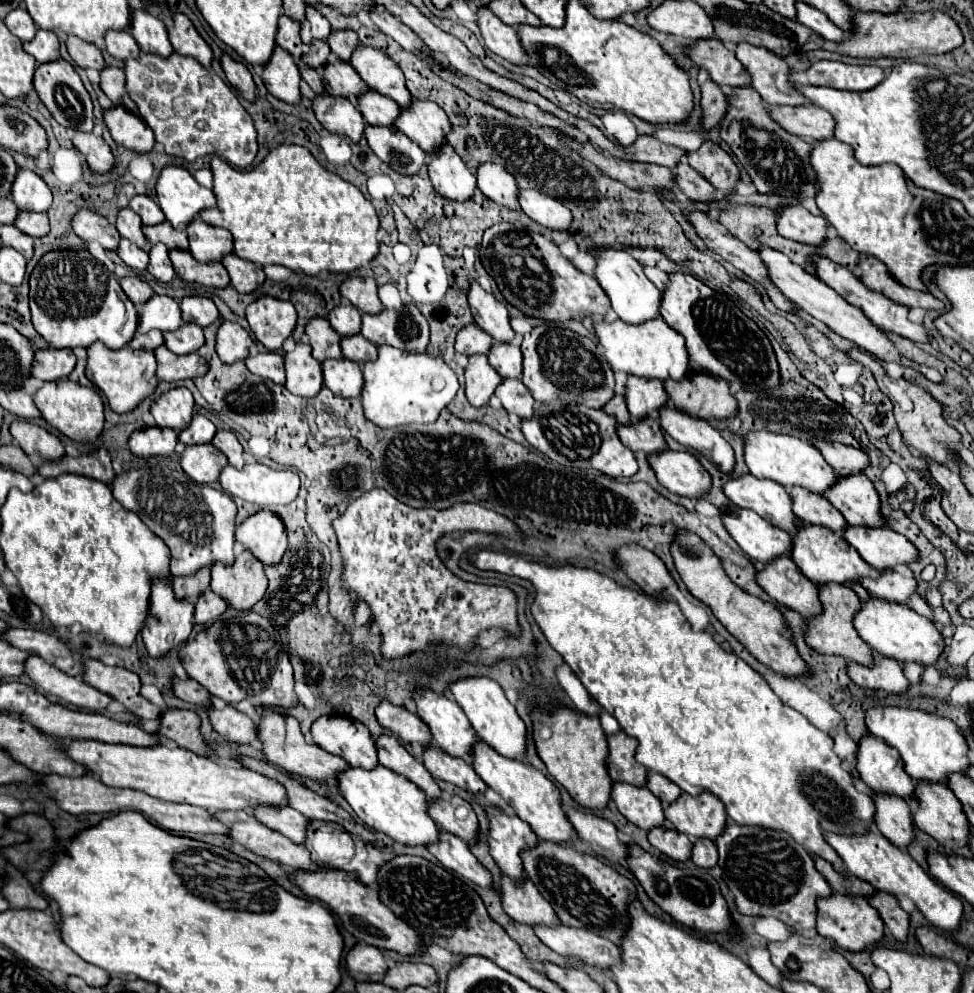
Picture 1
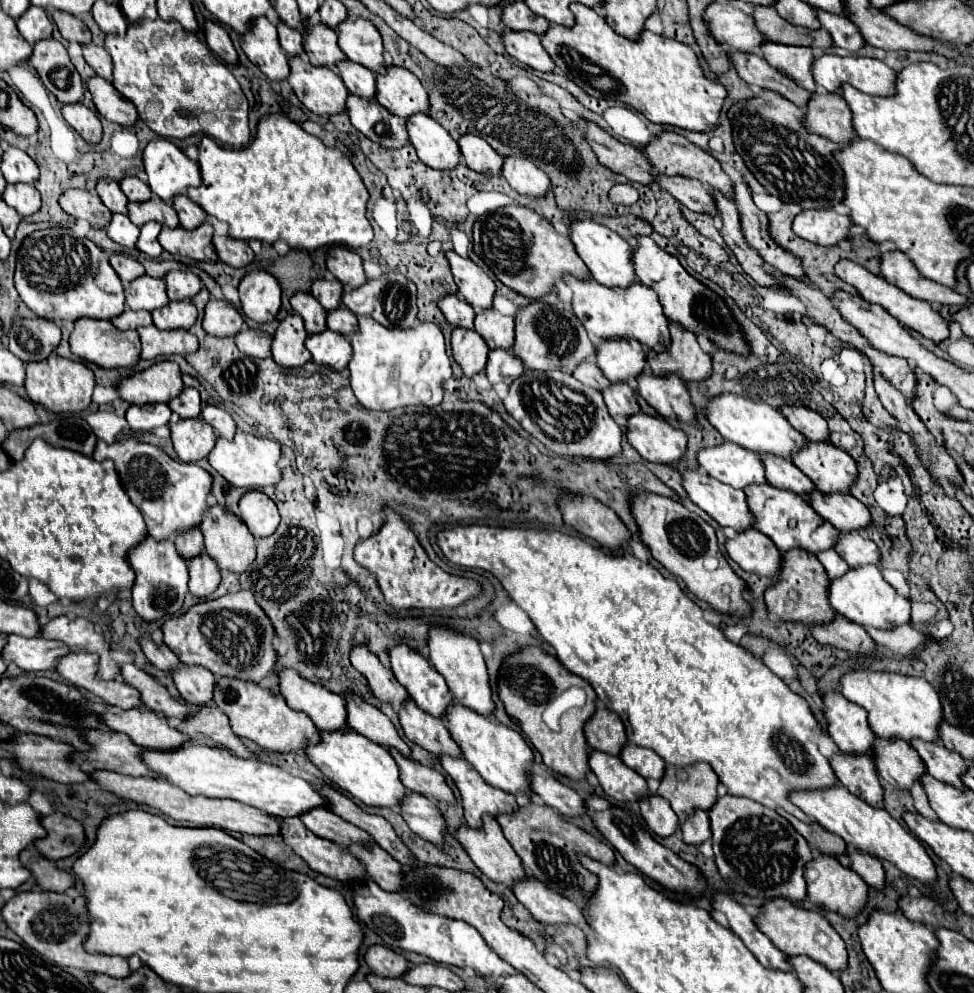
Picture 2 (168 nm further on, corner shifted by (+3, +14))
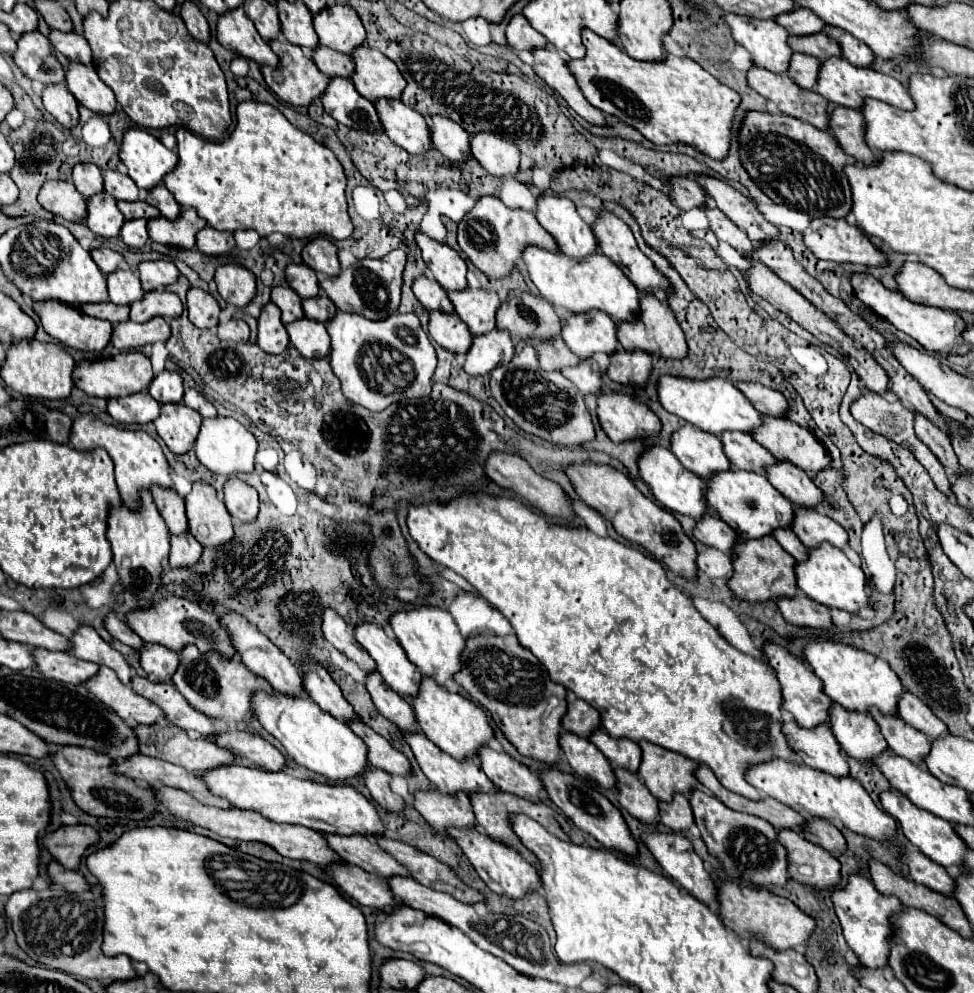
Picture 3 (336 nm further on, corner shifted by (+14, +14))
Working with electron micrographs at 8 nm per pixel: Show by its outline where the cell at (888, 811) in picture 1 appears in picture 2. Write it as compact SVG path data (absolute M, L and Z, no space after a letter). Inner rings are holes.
M836 753L830 757L830 765L838 781L854 795L862 797L870 805L878 805L882 801L884 791L882 791L882 785L878 783L876 767L868 755Z

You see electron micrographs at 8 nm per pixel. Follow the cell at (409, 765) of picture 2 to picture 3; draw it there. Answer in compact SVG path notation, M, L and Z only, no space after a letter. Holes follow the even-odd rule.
M355 721L355 723L349 723L349 727L369 747L369 763L375 769L381 769L389 775L401 775L401 777L411 775L409 759L401 751L391 747L391 743L387 739L383 739L381 735L377 735L369 725Z

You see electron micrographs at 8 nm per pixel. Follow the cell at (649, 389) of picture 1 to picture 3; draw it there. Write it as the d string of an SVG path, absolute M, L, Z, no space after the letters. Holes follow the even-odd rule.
M585 313L585 317L571 317L565 321L563 327L563 339L567 347L581 359L591 359L595 353L607 353L613 355L617 351L617 323L611 317L605 317L605 313Z

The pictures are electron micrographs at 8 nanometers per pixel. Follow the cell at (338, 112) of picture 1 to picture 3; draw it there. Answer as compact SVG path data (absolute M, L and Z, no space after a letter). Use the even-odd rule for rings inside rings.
M281 37L269 41L269 47L273 49L275 55L281 57L281 61L279 61L279 67L275 71L271 67L263 67L261 71L263 71L265 83L269 85L269 89L273 89L277 93L279 99L283 99L285 103L295 105L295 107L307 107L307 105L311 105L315 99L319 99L325 93L325 89L329 85L329 77L325 77L317 69L317 65L303 53L301 47L291 45L289 41L285 41Z

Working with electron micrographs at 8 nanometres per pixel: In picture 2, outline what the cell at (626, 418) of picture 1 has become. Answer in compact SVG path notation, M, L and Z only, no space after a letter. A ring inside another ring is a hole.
M582 361L582 363L572 371L572 375L574 375L578 381L582 381L584 385L590 385L590 387L594 387L594 389L598 389L598 391L602 391L602 389L606 389L606 387L610 385L610 381L604 377L604 373L600 373L600 367L598 367L594 361Z

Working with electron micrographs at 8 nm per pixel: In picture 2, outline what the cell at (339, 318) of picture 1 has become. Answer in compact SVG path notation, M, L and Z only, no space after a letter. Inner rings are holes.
M316 279L310 293L322 303L324 309L336 309L342 303L342 283L336 279Z

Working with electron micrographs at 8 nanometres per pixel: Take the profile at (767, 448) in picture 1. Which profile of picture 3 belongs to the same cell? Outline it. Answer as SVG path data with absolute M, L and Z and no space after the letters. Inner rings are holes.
M661 377L659 401L669 413L713 435L721 435L725 431L751 433L753 429L763 425L763 415L749 403L749 399L733 383L725 379L689 381L689 379L679 379L679 377Z

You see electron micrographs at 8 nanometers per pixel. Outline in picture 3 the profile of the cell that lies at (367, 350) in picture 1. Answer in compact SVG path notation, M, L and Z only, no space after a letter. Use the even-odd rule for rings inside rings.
M321 293L315 299L303 299L303 309L305 309L305 317L319 321L319 323L327 323L333 319L333 315L337 313L337 307L329 301L329 297L325 297L325 293Z

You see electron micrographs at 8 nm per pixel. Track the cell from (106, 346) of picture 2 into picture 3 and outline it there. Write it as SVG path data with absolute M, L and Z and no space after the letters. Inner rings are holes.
M59 301L33 303L33 309L39 313L43 329L65 347L79 351L103 351L111 345L113 325L109 321L89 317L81 309Z

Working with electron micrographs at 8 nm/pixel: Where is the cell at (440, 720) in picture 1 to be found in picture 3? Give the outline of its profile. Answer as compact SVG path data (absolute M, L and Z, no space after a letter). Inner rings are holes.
M361 623L355 629L355 639L375 659L377 671L393 691L403 697L417 697L423 675L407 659L405 651L391 633L381 629L377 623Z

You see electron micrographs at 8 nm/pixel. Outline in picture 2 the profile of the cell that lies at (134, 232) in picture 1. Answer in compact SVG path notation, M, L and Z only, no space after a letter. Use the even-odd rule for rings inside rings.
M102 177L102 179L96 183L96 193L98 193L100 201L102 201L112 213L128 213L128 209L126 209L128 199L124 197L120 185L118 185L114 179Z

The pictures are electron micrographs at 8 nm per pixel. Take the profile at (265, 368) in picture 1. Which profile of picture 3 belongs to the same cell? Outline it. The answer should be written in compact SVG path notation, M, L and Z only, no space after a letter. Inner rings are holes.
M231 319L229 323L219 323L217 335L223 341L235 341L235 343L245 343L249 341L249 325L241 319Z

